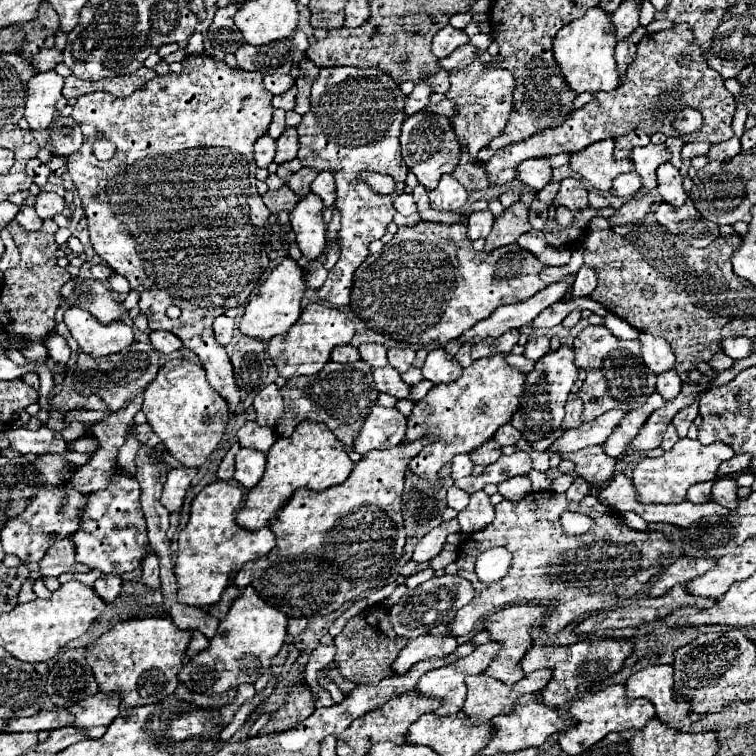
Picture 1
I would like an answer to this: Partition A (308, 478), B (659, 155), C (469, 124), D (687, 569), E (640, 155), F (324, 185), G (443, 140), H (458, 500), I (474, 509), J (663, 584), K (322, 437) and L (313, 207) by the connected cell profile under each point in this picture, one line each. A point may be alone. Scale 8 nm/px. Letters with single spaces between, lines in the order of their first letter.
A K
B E
C
D J
F
G
H
I
L

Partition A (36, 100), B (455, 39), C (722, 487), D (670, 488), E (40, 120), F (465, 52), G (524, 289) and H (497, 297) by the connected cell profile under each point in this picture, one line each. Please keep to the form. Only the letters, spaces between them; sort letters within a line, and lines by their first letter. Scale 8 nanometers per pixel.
A E
B
C
D
F
G H

